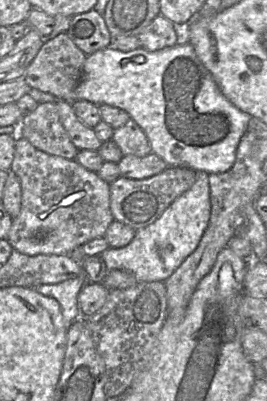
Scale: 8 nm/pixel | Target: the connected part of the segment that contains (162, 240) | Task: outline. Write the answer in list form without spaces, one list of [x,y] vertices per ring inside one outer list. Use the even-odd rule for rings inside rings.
[[[205,171],[195,172],[196,181],[193,186],[177,197],[153,223],[137,230],[128,245],[109,247],[100,254],[108,270],[131,272],[139,282],[164,282],[197,248],[209,223],[211,201],[209,174]]]

